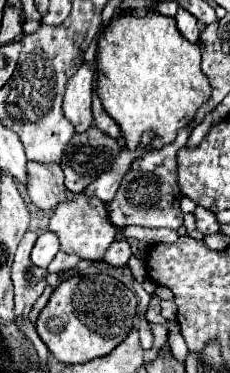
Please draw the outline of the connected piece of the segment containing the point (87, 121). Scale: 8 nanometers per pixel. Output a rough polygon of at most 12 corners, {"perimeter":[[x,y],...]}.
{"perimeter":[[89,65],[69,79],[63,113],[75,131],[93,125],[91,93],[95,73]]}

